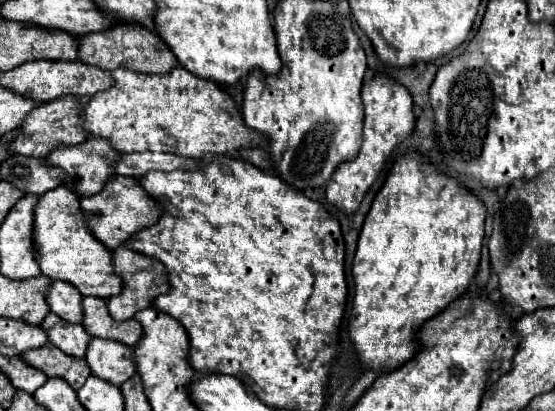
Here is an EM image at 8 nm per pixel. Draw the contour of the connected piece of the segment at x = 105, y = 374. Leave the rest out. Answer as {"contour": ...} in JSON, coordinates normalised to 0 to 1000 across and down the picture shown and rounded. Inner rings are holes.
{"contour":[[[168,820],[160,830],[153,878],[164,898],[164,912],[214,942],[243,908],[236,864],[240,864],[240,844],[229,844],[214,830]]]}

